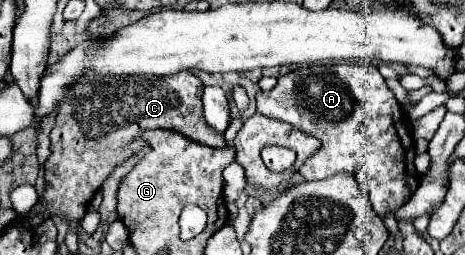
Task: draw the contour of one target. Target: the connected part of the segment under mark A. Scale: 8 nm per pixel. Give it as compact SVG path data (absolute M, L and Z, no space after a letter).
M311 65L295 69L287 75L281 75L271 91L257 93L257 111L267 117L285 121L295 129L317 137L323 143L321 151L317 151L303 165L303 171L299 171L307 181L327 179L341 171L351 173L355 175L359 189L363 189L369 195L371 205L379 217L383 217L389 209L401 207L417 189L419 181L413 167L415 149L409 121L375 65Z

